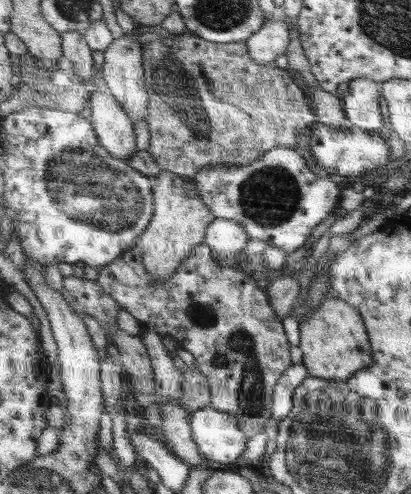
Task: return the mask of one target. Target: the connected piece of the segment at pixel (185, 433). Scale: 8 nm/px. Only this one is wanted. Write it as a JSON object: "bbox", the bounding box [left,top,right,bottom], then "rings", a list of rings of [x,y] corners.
{"bbox":[158,400,212,467],"rings":[[[173,400],[163,402],[159,408],[163,413],[163,427],[158,431],[162,433],[162,440],[172,454],[190,467],[212,466],[193,441],[188,412]]]}

